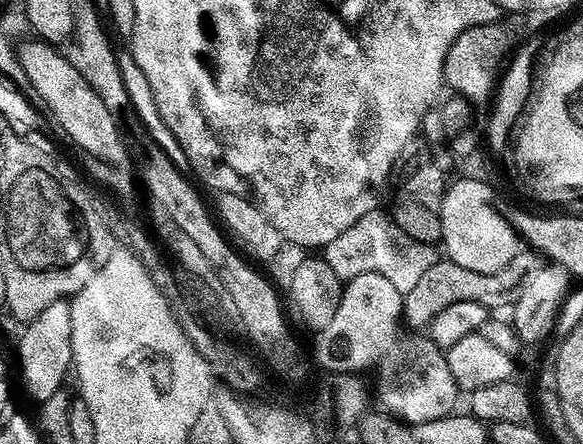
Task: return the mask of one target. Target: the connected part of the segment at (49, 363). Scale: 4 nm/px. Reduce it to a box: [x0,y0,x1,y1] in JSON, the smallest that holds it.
[18,300,72,403]

